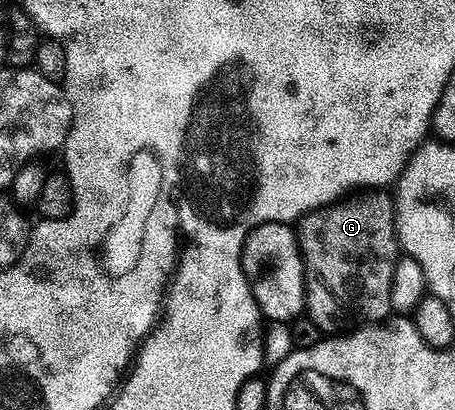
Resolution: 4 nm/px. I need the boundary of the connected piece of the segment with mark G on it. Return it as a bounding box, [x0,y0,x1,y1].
[296,192,400,336]

